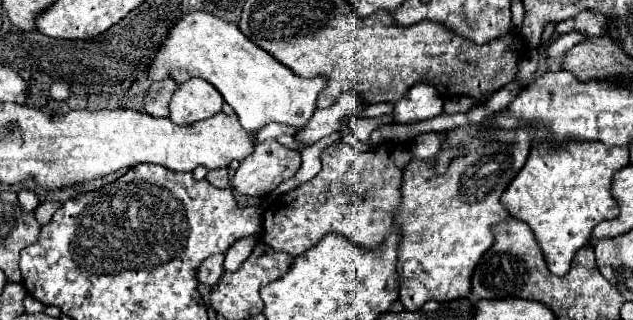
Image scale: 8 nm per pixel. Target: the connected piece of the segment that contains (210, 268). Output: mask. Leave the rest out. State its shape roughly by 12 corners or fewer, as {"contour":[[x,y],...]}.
{"contour":[[213,254],[197,272],[201,284],[219,282],[225,254]]}

